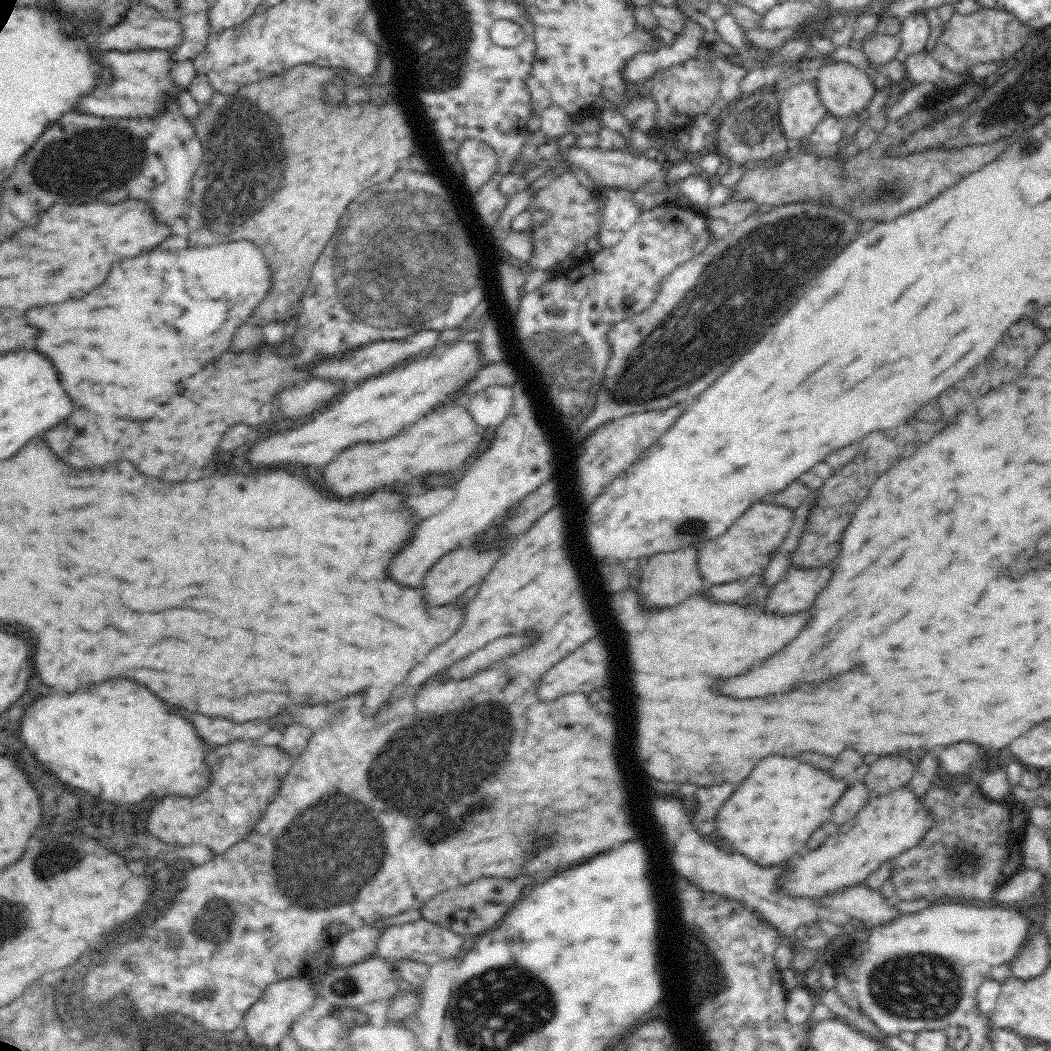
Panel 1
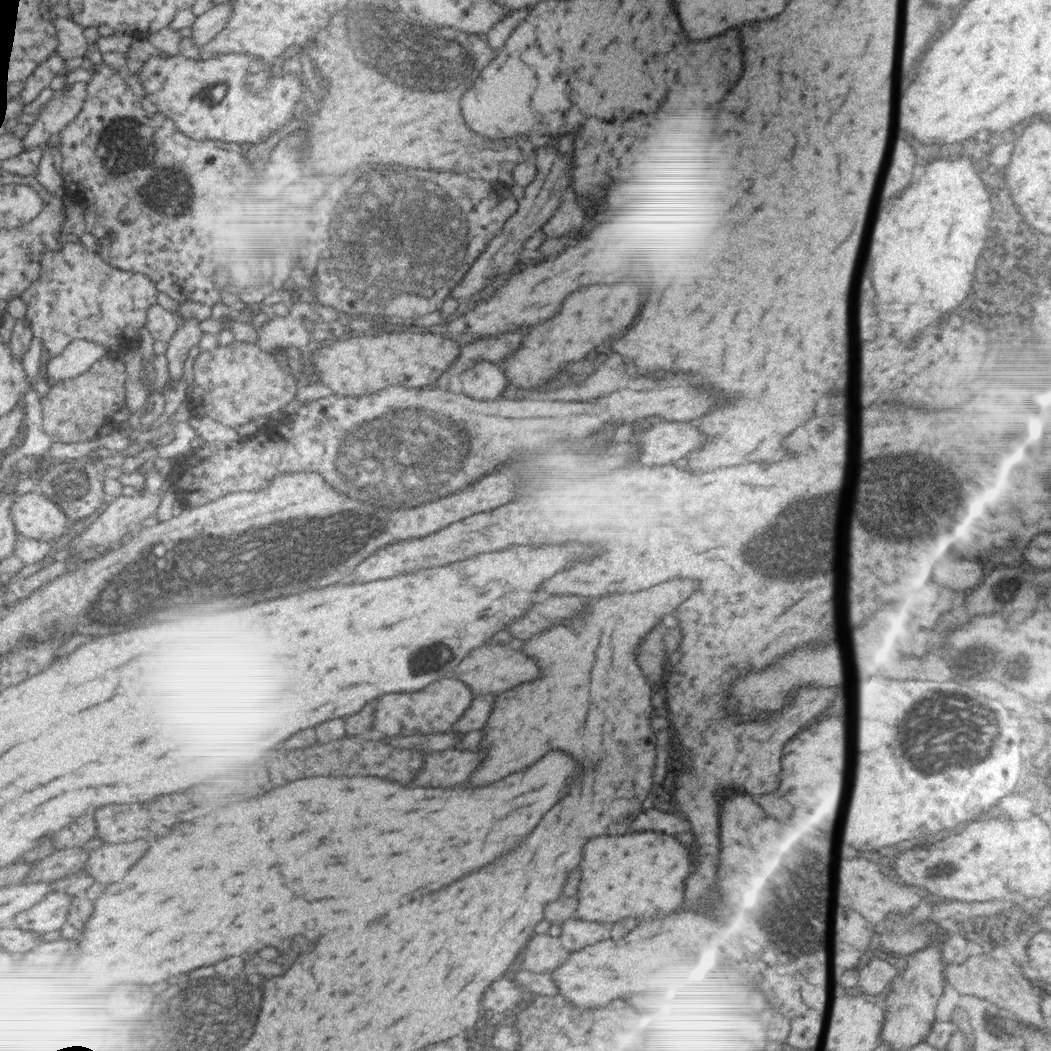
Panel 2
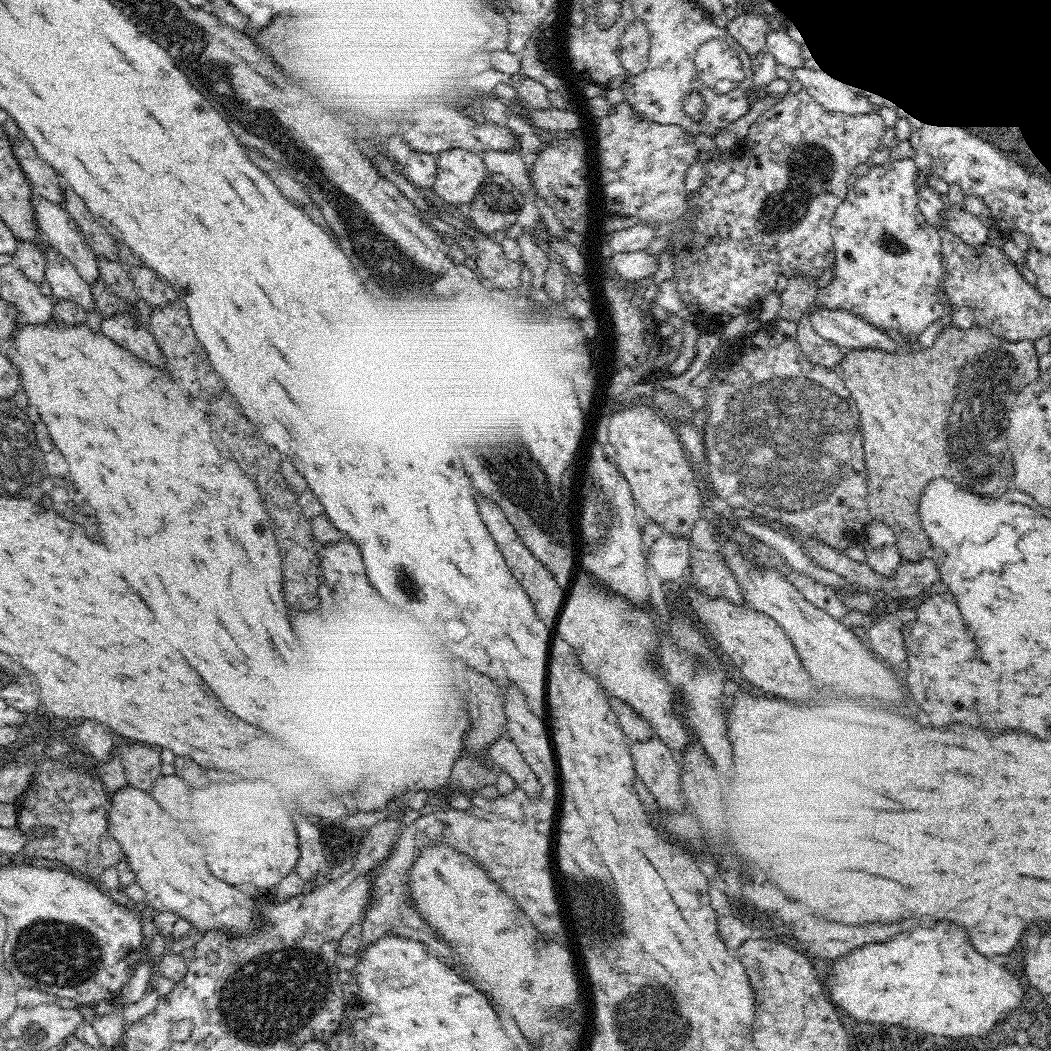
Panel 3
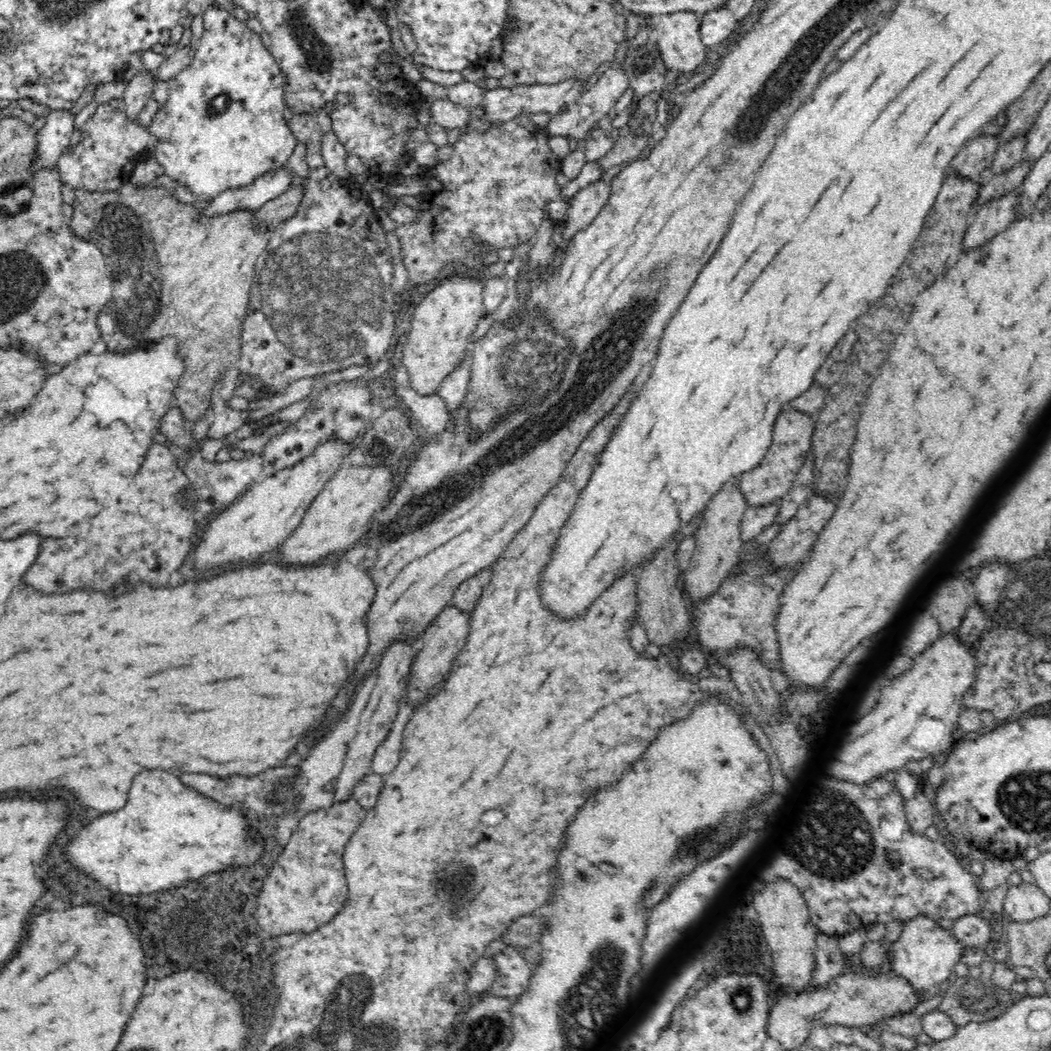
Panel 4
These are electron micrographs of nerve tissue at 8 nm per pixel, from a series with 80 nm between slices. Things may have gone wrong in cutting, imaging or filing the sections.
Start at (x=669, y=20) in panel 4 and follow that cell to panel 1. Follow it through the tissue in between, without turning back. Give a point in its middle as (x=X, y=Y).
(x=801, y=113)

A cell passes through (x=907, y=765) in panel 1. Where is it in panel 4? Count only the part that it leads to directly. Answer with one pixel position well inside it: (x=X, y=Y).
(x=947, y=604)

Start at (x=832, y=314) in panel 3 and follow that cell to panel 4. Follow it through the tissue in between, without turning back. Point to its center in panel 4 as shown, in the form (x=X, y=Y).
(x=274, y=184)

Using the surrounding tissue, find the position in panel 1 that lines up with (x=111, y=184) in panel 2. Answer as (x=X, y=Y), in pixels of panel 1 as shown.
(x=453, y=10)

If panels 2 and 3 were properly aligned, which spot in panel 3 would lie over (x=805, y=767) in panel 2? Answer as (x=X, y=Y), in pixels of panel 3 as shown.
(x=393, y=955)

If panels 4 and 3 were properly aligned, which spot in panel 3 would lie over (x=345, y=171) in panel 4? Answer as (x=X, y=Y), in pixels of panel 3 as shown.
(x=763, y=319)

